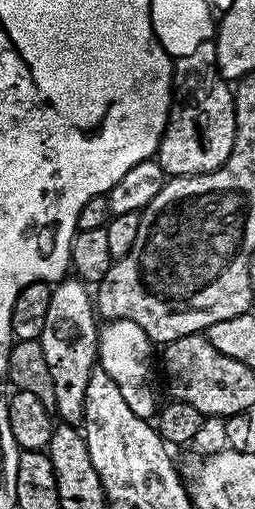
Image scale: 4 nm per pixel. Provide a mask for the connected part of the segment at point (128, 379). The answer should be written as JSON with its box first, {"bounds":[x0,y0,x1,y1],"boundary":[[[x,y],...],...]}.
{"bounds":[99,319,158,420],"boundary":[[[129,319],[105,321],[99,327],[99,367],[106,370],[110,378],[118,384],[122,398],[129,404],[130,410],[143,420],[153,419],[158,412],[158,384],[152,370],[154,362],[154,342],[136,322]]]}

